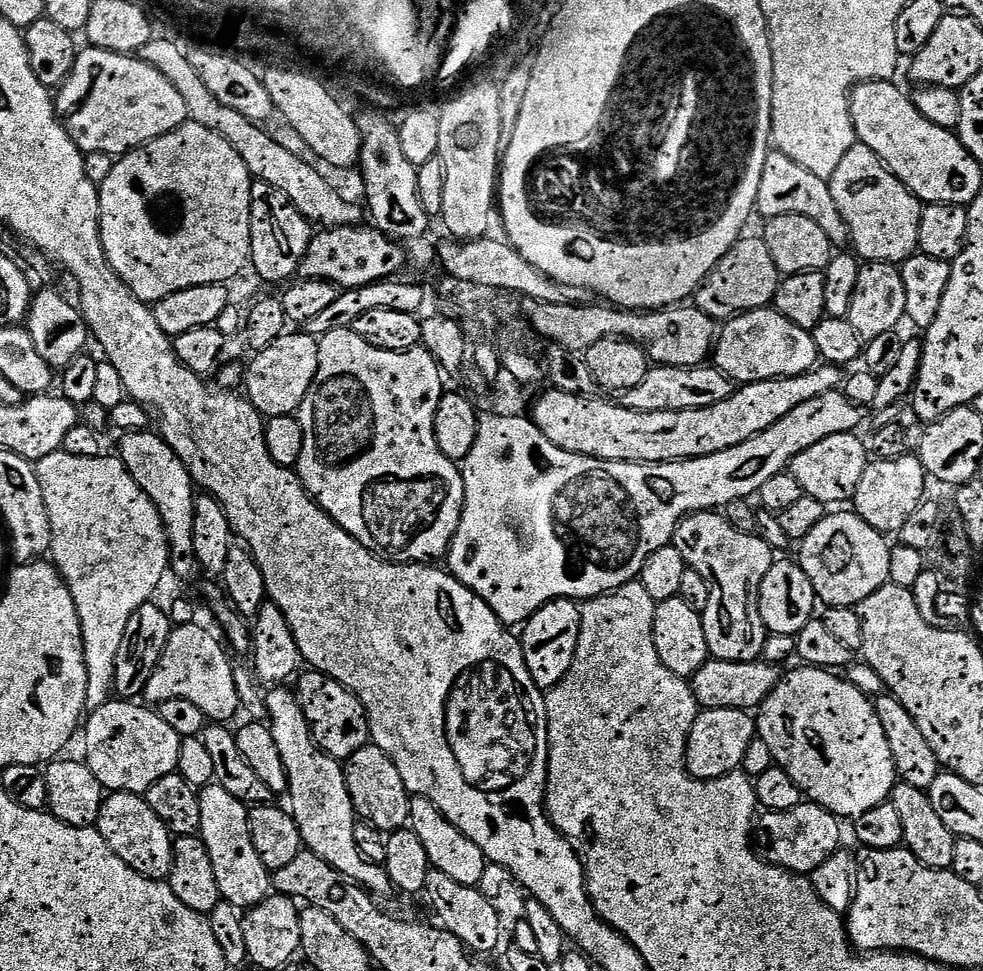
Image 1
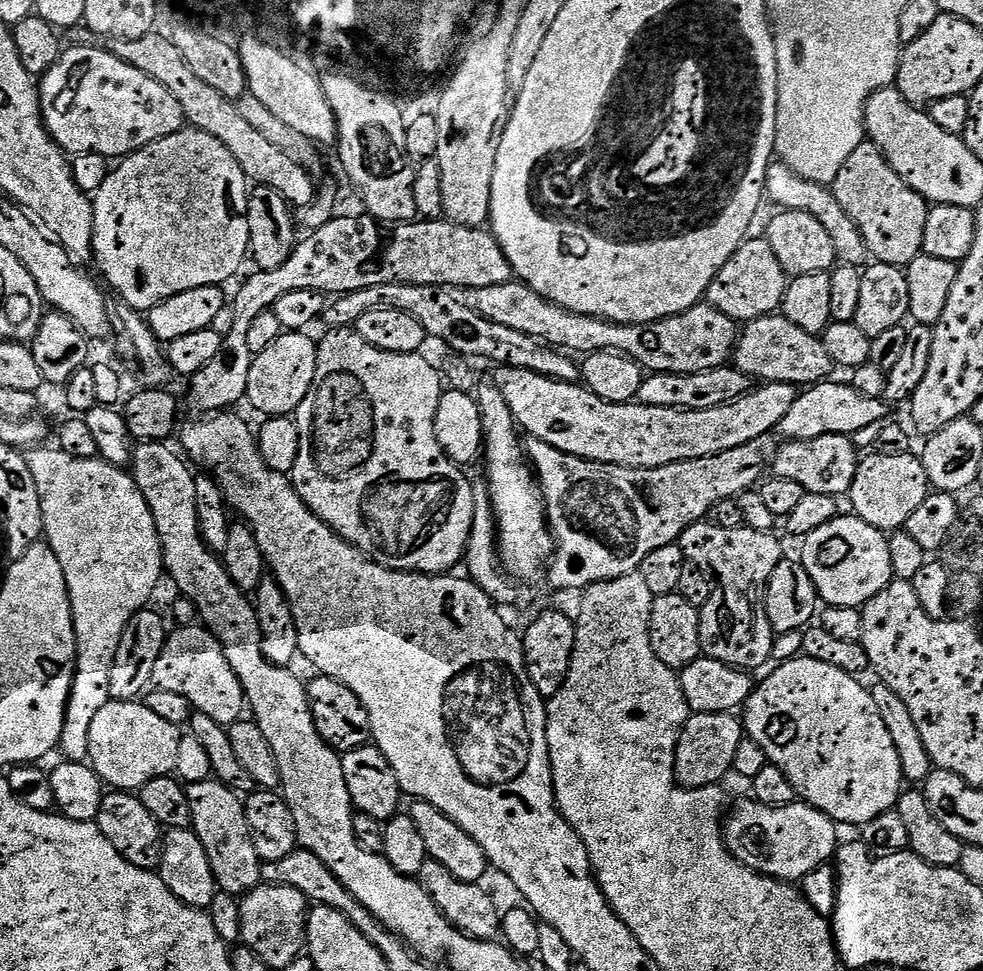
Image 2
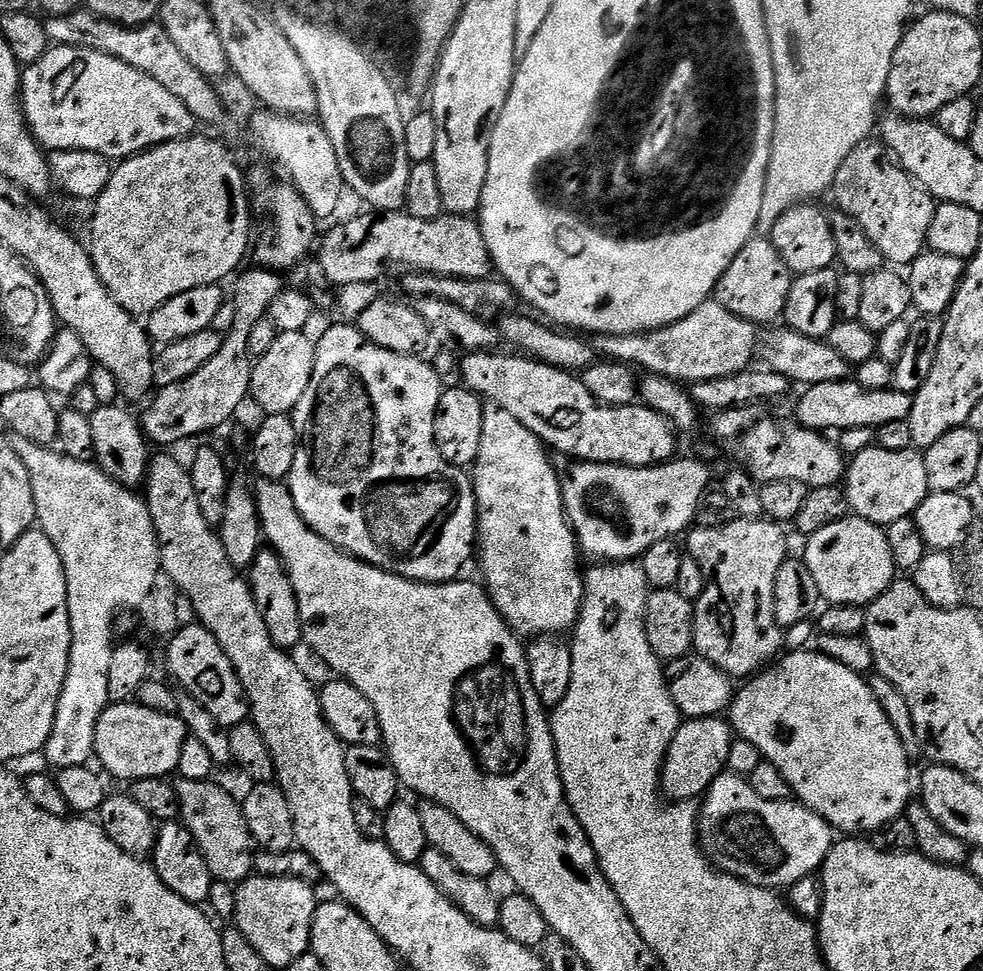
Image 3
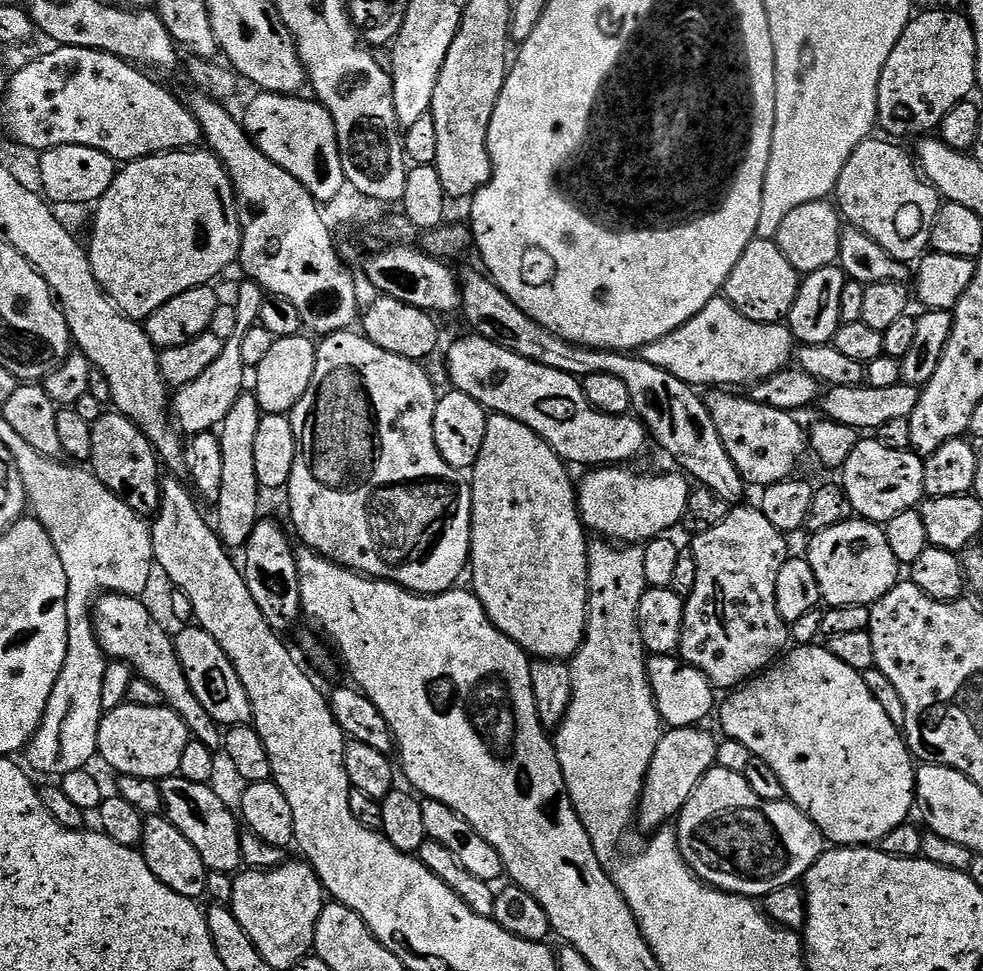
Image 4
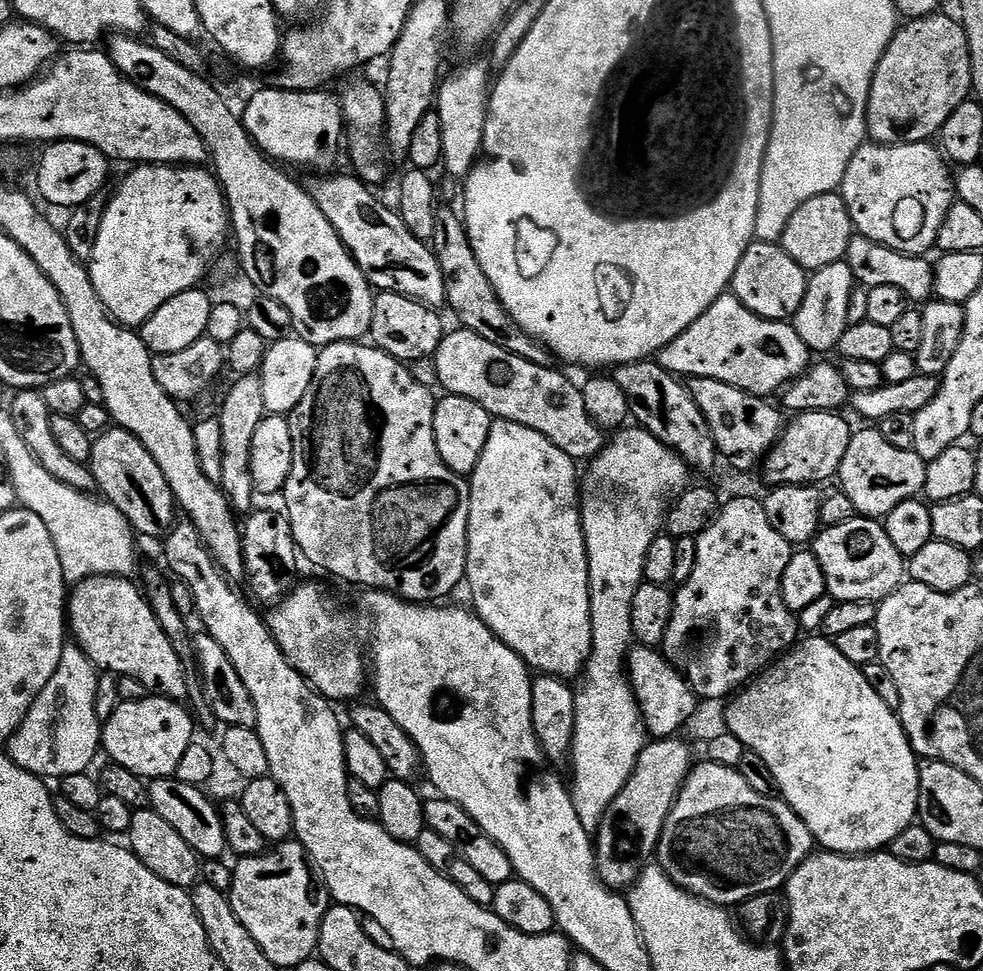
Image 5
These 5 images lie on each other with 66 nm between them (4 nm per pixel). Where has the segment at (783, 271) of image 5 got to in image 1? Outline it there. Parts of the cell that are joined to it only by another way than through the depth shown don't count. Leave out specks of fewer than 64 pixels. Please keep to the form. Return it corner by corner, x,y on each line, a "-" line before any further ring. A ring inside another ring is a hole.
745,235
739,242
734,245
710,270
708,277
703,280
699,288
694,293
694,306
702,310
711,320
717,322
727,322
733,316
741,316
744,312
767,308
776,299
776,291
780,288
781,282
780,271
778,266
774,266
774,258
770,258
770,250
766,250
766,242
759,235

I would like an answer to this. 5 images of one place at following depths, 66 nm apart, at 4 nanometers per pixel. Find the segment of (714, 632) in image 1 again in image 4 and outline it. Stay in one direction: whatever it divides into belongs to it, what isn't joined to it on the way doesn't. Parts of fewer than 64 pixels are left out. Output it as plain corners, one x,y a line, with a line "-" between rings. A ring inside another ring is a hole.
733,507
724,519
728,532
724,528
718,532
730,538
726,542
734,542
728,546
734,568
726,578
726,598
730,600
726,612
732,614
732,618
726,620
726,632
722,632
728,638
722,642
702,642
698,640
698,618
696,622
686,618
686,622
680,623
679,659
697,668
720,690
732,690
751,680
753,676
765,671
789,647
790,628
778,614
776,605
778,570
790,559
788,544
784,541
787,539
785,533
779,532
770,518
760,512
759,507
744,507

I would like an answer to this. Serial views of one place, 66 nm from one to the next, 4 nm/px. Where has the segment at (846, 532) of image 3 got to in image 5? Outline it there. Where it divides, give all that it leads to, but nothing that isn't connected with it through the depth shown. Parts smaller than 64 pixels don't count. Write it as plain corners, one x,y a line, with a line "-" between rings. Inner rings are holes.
857,518
850,522
842,522
833,528
824,528
815,537
814,551
824,575
824,587
827,595
833,596
831,598
833,601
858,602
859,600
867,600
879,602
900,587
902,583
902,557
886,538
883,525
875,519

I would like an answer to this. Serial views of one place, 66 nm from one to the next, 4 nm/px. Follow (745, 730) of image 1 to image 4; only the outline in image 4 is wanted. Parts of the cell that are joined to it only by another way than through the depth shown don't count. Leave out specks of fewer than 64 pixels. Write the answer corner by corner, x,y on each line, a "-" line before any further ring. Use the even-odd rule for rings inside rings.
703,727
694,728
668,728
661,735
658,746
654,750
654,756
650,758
650,766
648,773
644,779
644,789
640,795
643,801
642,808
644,816
648,820
656,820
659,816
669,816
675,818
679,816
680,809
686,806
686,802
690,798
690,794
694,794
694,790
698,786
698,782
702,779
711,768
717,767
718,764
718,740
712,737
710,733
703,732

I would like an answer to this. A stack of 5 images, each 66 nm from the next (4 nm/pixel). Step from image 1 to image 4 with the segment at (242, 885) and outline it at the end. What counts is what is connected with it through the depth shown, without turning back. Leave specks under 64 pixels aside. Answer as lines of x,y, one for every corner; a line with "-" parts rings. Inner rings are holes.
179,774
165,776
159,781
159,785
164,803
163,815
167,816
168,821
174,826
178,826
178,830
182,830
186,838
190,838
190,846
194,846
194,850
202,854
202,862
208,871
235,873
242,864
240,857
242,828
233,809
232,812
228,809
227,802
212,789
213,785
190,782

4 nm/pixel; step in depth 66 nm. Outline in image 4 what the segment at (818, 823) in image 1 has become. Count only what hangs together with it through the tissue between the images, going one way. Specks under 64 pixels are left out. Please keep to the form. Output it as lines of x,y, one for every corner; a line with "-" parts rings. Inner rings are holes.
719,766
711,768
700,779
694,794
690,794
686,806
675,817
674,824
676,845
680,847
682,858
696,879
720,892
729,892
735,896
763,898
788,884
803,881
810,866
814,866
814,862
818,862
826,850
825,838
807,812
787,798
778,802
766,802
758,798
758,794
750,790
750,782
746,782
744,773

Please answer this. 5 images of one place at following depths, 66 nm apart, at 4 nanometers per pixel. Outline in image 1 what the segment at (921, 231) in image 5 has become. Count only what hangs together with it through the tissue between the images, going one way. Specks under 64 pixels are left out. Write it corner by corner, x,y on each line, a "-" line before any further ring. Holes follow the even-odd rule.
858,142
846,150
828,185
838,211
846,218
846,226
852,235
851,247
861,261
899,266
917,255
920,247
918,226
925,205
880,161
870,146

